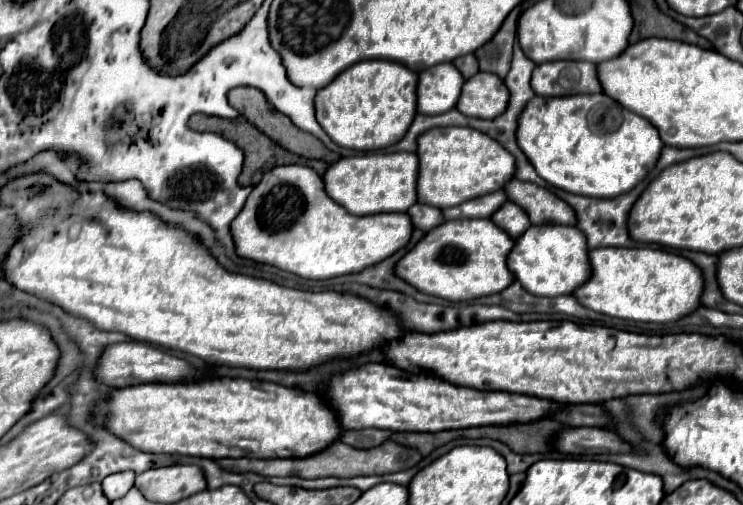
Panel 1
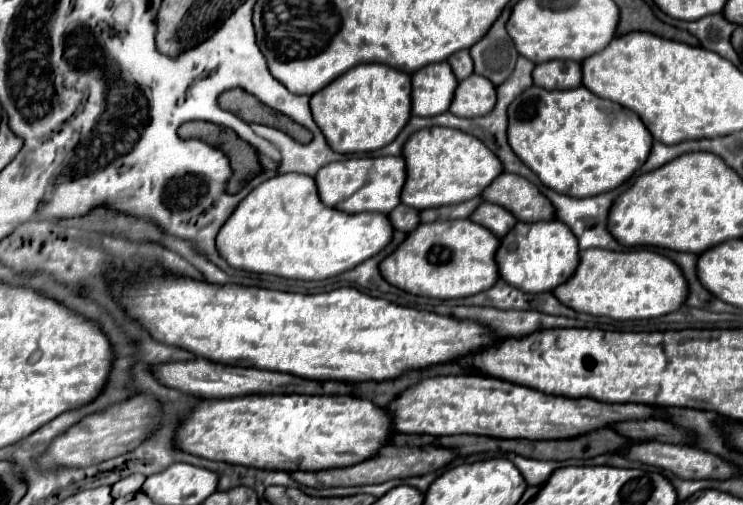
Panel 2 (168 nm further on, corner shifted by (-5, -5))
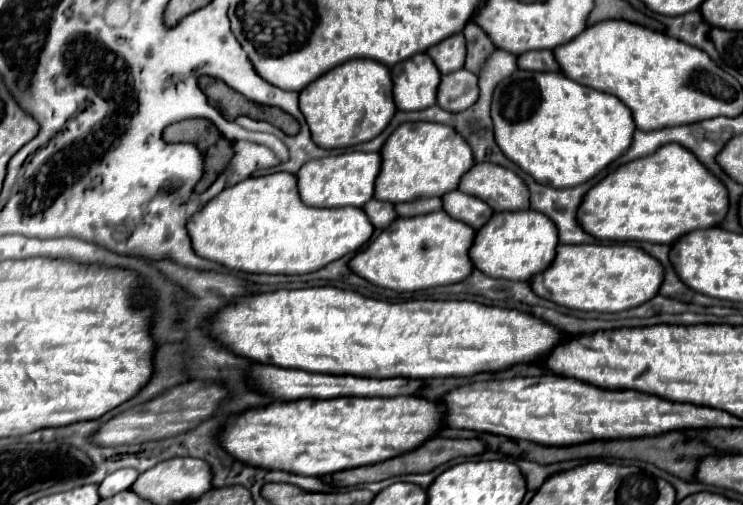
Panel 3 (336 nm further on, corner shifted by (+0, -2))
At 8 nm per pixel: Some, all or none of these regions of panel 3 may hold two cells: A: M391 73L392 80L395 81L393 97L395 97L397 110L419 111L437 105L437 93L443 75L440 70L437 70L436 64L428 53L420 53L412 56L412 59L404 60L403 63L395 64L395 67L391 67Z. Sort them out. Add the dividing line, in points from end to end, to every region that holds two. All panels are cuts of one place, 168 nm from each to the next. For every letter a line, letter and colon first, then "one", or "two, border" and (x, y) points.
A: one

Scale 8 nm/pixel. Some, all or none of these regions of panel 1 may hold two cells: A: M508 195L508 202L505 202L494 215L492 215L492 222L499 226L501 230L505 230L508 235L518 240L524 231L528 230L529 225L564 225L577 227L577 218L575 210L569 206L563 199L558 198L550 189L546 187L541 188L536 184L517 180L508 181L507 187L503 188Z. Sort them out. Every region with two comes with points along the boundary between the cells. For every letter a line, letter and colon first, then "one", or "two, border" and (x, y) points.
A: two, border (509, 201), (513, 201), (524, 210), (531, 224)

